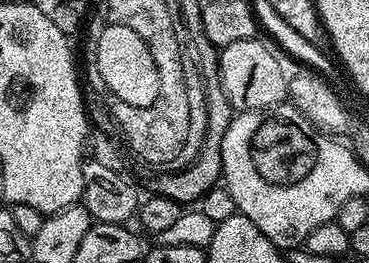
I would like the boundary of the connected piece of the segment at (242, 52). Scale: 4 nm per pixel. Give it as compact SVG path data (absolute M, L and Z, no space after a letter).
M264 36L227 44L219 54L219 73L223 92L227 92L227 100L234 111L262 110L286 101L289 98L290 62L290 57L278 43L268 42Z

